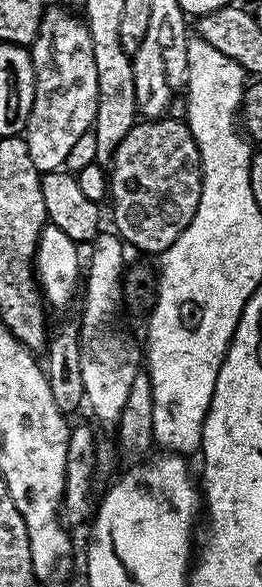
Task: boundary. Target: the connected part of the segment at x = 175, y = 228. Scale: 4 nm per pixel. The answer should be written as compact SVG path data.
M174 116L157 120L142 120L120 140L114 157L108 163L110 179L109 205L114 205L114 226L119 239L127 247L135 246L146 254L161 256L186 231L196 216L202 195L202 157L200 148L185 121L177 122Z

